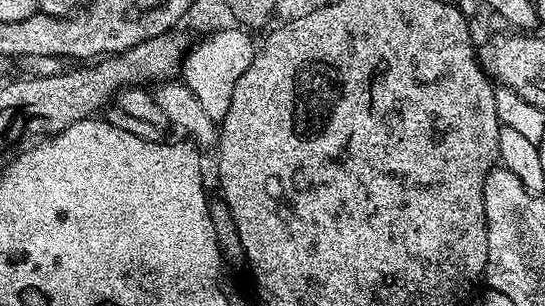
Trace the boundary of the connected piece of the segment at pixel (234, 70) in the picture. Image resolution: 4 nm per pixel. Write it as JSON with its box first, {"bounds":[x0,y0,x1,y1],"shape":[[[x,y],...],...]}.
{"bounds":[183,27,255,122],"shape":[[[240,27],[215,31],[194,43],[185,53],[183,61],[183,83],[203,102],[203,110],[215,122],[219,122],[227,114],[227,106],[231,106],[231,94],[235,94],[235,82],[243,78],[247,66],[251,66],[255,51],[255,40],[248,31]]]}

